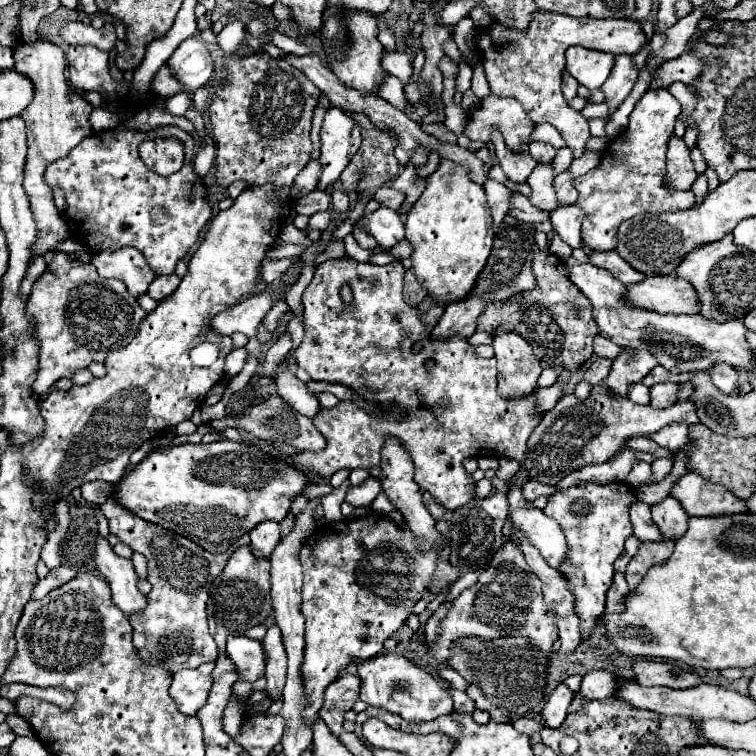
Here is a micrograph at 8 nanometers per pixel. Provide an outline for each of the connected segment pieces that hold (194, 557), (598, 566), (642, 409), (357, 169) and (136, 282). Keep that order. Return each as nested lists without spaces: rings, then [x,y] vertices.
[[[108,497],[108,501],[102,505],[102,511],[110,521],[110,533],[118,535],[122,543],[130,545],[132,551],[142,553],[148,561],[148,577],[146,579],[152,583],[152,591],[148,593],[148,605],[146,605],[144,611],[132,613],[132,617],[130,617],[130,623],[134,627],[134,649],[142,657],[142,661],[148,663],[148,665],[164,665],[172,673],[178,671],[178,669],[196,669],[202,663],[216,661],[218,649],[216,649],[216,643],[214,643],[212,635],[208,633],[208,621],[206,621],[206,601],[208,601],[210,585],[222,573],[222,569],[226,567],[230,555],[238,547],[250,545],[250,537],[248,535],[240,537],[224,553],[208,553],[200,545],[196,545],[194,541],[190,541],[182,535],[176,535],[176,533],[166,531],[166,529],[162,529],[154,523],[138,519],[132,511],[124,509],[114,497]]]
[[[608,483],[608,485],[580,485],[556,491],[548,497],[544,513],[558,521],[560,529],[568,541],[568,559],[572,565],[564,565],[558,573],[568,581],[568,589],[576,593],[576,615],[580,617],[580,635],[588,639],[598,617],[606,607],[606,593],[612,585],[614,569],[612,563],[624,551],[624,541],[632,535],[632,525],[628,517],[628,505],[636,501],[634,489],[626,483]]]
[[[604,385],[594,387],[592,395],[584,401],[576,399],[574,395],[564,395],[554,405],[554,409],[544,413],[540,425],[536,425],[532,431],[524,467],[528,469],[530,479],[546,485],[556,485],[568,473],[582,469],[584,465],[608,461],[624,439],[636,435],[652,435],[670,423],[698,423],[696,405],[690,399],[684,399],[670,405],[668,409],[652,409],[650,405],[636,405],[628,397],[610,395]]]
[[[348,113],[348,117],[352,117],[360,125],[362,145],[360,145],[358,153],[352,157],[352,161],[348,163],[348,167],[344,169],[344,173],[340,175],[340,189],[346,193],[374,191],[374,189],[386,185],[388,181],[392,181],[400,173],[400,163],[394,157],[394,149],[396,149],[394,139],[396,137],[392,137],[392,133],[378,131],[376,125],[372,125],[372,121],[368,121],[368,117],[364,117],[364,113]]]
[[[124,247],[114,253],[98,253],[92,257],[92,263],[96,265],[100,277],[116,277],[124,281],[130,295],[134,297],[146,293],[148,285],[156,277],[146,259],[132,247]]]

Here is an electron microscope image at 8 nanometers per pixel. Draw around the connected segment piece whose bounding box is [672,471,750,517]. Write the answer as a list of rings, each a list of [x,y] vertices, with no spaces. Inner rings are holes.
[[[684,473],[676,487],[672,489],[672,497],[682,503],[688,515],[692,517],[716,517],[716,515],[732,515],[732,513],[750,513],[748,505],[728,493],[722,485],[704,481],[696,473]]]

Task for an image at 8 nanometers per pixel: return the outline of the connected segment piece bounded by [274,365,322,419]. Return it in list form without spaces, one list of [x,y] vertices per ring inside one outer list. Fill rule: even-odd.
[[[284,365],[278,367],[278,373],[274,377],[274,383],[278,387],[278,395],[292,407],[296,409],[300,415],[304,417],[316,417],[316,413],[322,411],[322,405],[316,397],[316,393],[312,393],[294,373],[290,373],[290,369],[286,369]]]

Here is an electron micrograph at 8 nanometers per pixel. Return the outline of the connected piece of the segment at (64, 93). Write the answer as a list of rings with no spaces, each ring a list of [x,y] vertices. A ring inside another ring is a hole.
[[[36,37],[34,43],[18,43],[12,49],[12,53],[16,57],[16,69],[28,75],[34,83],[34,101],[20,115],[26,121],[26,133],[28,133],[24,191],[30,199],[30,209],[36,217],[36,229],[38,229],[36,245],[32,245],[32,261],[34,261],[38,255],[44,255],[56,243],[70,237],[68,225],[52,201],[52,189],[44,181],[44,169],[52,165],[52,161],[58,161],[58,157],[66,157],[84,137],[92,135],[92,127],[88,123],[92,105],[82,95],[76,95],[76,91],[68,85],[64,77],[66,57],[58,45],[50,43],[44,37]]]

